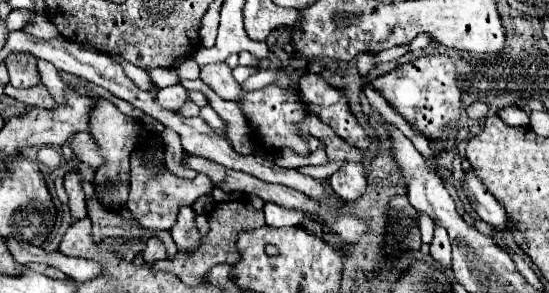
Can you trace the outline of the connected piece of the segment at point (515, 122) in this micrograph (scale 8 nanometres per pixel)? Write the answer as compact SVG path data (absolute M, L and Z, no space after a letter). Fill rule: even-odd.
M506 106L498 112L498 116L508 124L508 126L528 126L528 114L518 108L518 106Z

